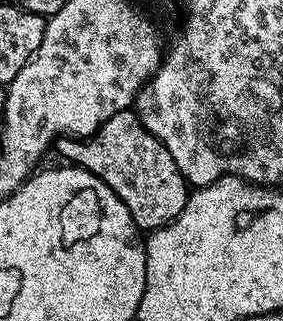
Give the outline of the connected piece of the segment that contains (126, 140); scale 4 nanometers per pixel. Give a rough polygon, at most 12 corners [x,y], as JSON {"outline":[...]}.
{"outline":[[135,111],[55,151],[94,174],[137,229],[174,222],[190,185]]}

